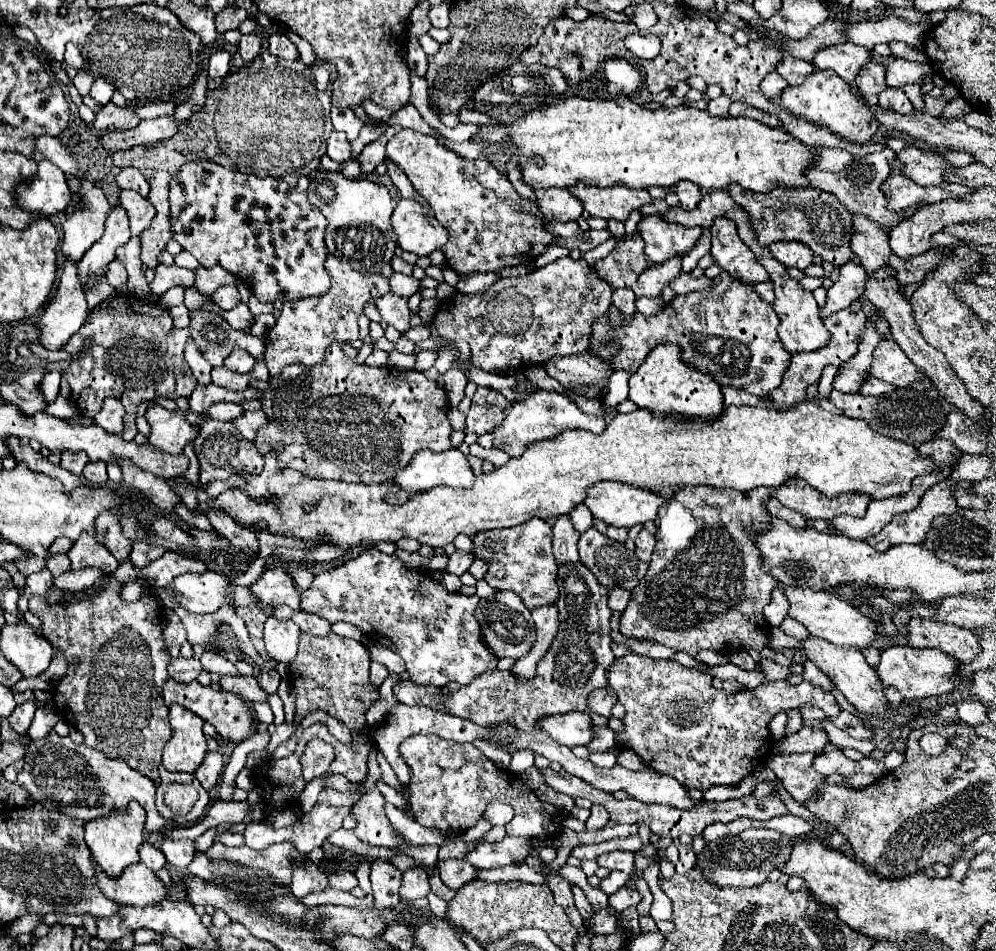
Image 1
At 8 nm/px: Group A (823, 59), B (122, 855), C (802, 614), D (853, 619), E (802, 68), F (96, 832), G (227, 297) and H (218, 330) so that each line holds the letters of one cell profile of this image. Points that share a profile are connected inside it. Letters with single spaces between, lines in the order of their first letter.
A
B F
C D
E
G
H

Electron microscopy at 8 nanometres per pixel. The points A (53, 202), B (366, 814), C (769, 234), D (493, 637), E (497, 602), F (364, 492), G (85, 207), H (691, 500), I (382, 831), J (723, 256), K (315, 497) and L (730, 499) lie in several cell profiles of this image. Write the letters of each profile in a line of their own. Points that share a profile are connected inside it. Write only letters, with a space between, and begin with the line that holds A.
A
B I
C
D E
F K
G
H L
J

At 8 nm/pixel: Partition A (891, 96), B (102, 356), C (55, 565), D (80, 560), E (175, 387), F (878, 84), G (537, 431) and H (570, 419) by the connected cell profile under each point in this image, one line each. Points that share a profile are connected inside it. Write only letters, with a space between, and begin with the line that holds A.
A
B E
C
D
F
G H

